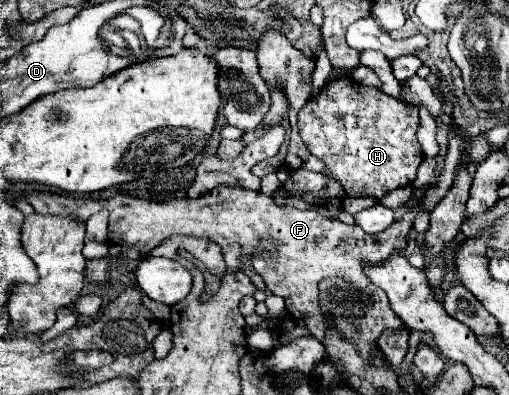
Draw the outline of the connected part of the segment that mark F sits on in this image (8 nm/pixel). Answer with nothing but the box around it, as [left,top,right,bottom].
[27,134,491,358]

